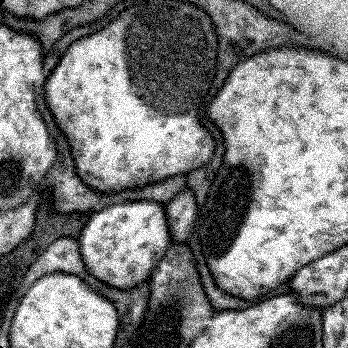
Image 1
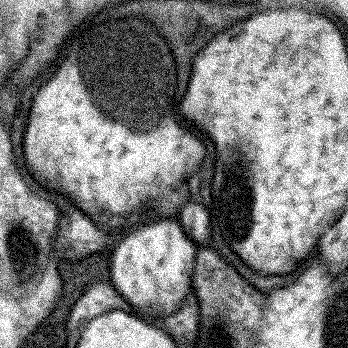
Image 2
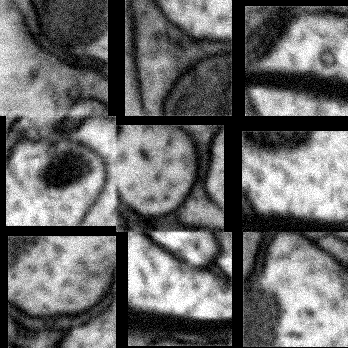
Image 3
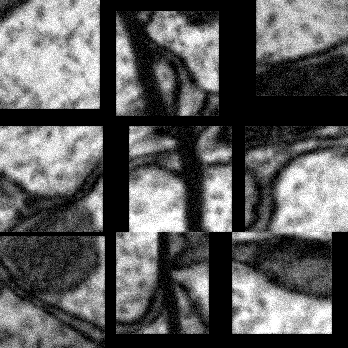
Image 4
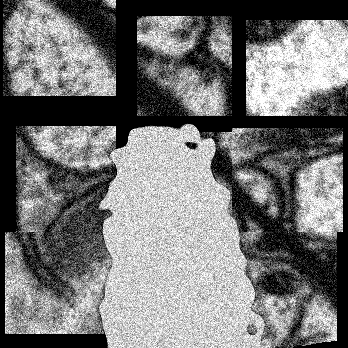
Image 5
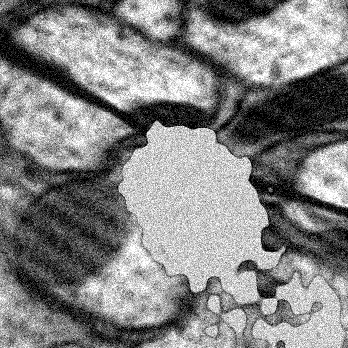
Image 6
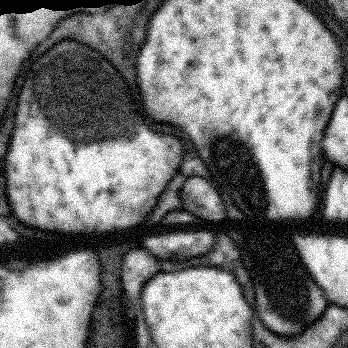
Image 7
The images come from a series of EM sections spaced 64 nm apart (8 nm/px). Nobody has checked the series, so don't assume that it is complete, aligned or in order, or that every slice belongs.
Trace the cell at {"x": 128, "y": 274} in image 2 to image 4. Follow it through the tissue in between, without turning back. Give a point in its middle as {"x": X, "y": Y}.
{"x": 214, "y": 204}

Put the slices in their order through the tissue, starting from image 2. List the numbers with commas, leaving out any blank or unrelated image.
2, 3, 1, 5, 6, 7, 4

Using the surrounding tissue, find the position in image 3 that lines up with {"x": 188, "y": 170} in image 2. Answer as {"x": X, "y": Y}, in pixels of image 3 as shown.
{"x": 308, "y": 240}

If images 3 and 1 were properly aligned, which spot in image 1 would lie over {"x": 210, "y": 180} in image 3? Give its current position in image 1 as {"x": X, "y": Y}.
{"x": 78, "y": 288}

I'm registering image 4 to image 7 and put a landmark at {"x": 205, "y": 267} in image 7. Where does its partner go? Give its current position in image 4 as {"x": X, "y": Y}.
{"x": 283, "y": 180}

